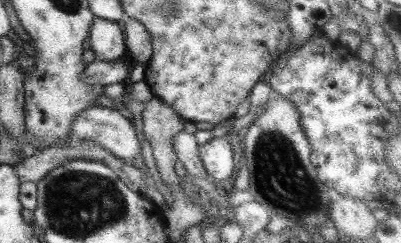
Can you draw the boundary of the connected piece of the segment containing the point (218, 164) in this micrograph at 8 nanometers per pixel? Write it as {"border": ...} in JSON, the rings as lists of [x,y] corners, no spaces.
{"border":[[[228,136],[212,137],[206,143],[198,146],[198,156],[200,162],[206,170],[208,176],[212,176],[214,180],[226,179],[230,177],[237,169],[232,163],[232,146]]]}

